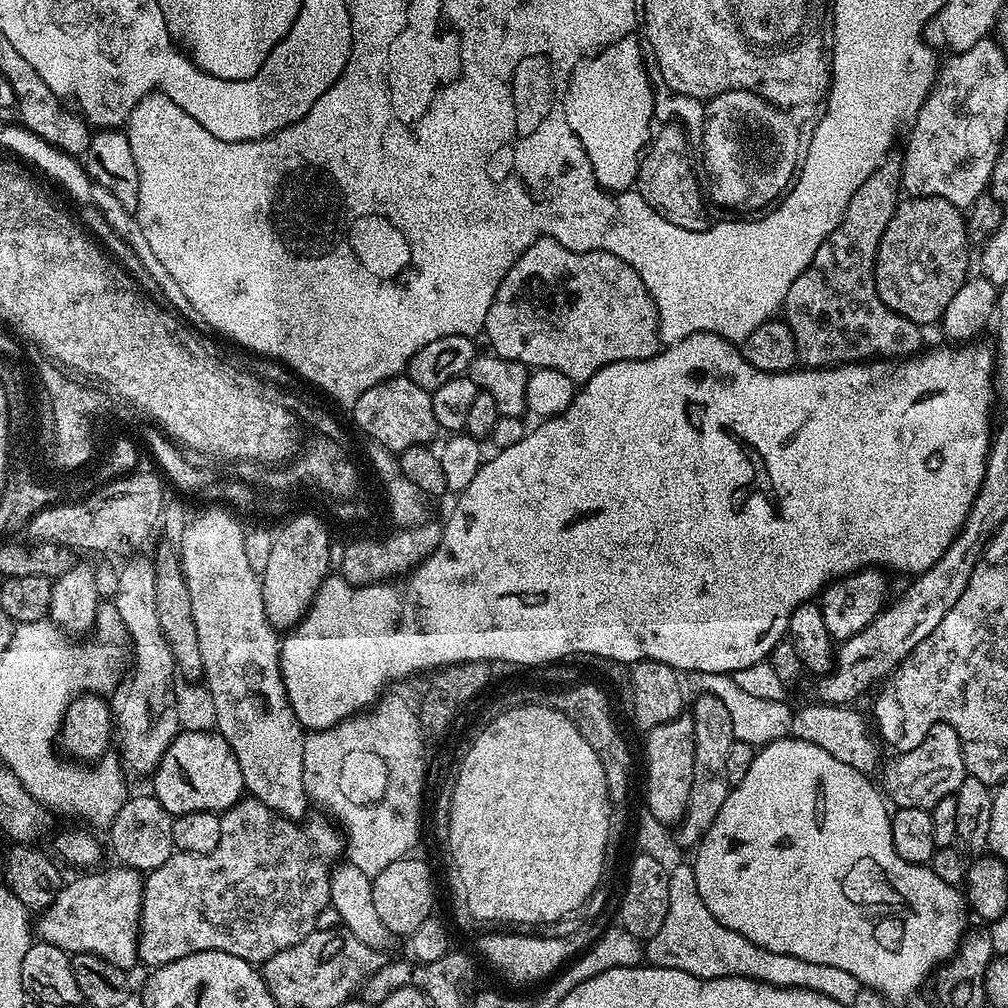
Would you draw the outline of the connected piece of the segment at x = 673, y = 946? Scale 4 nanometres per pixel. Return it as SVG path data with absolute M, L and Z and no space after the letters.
M692 864L671 865L668 881L670 882L670 910L654 938L646 942L646 960L653 968L682 970L682 974L694 974L694 978L713 980L727 976L741 976L757 980L763 984L773 984L779 988L805 988L834 998L842 1006L852 1006L862 986L854 974L838 970L838 966L822 966L822 962L806 962L806 958L794 958L790 954L774 954L762 946L754 946L750 938L734 934L702 902L698 894L698 882Z

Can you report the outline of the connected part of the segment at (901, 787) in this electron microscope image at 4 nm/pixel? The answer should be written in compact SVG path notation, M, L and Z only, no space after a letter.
M949 724L930 726L926 738L914 746L914 750L906 750L893 755L888 765L883 765L884 784L882 792L896 808L931 809L942 798L956 793L966 777L964 771L964 755L960 739Z

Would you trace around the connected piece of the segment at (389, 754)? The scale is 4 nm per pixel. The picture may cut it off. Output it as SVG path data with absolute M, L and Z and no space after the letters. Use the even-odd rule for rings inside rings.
M391 694L376 701L372 718L368 720L365 710L329 728L309 731L304 737L302 766L308 799L342 825L347 863L362 870L362 874L376 877L390 863L407 857L420 840L424 740L417 709L413 705L411 708L402 697ZM356 740L360 742L360 750L354 750ZM374 744L378 744L378 750L374 750ZM364 750L378 752L386 758L382 762L388 766L366 768L366 764L352 760L352 754Z

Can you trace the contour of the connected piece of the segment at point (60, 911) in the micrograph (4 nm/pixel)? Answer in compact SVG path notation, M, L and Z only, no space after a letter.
M115 867L109 872L100 873L100 870L96 870L91 874L77 875L80 876L77 880L69 879L60 889L60 893L56 895L51 906L45 912L39 913L34 924L35 935L43 943L58 946L63 952L69 954L78 952L94 954L125 970L137 967L140 958L138 942L140 941L140 911L144 893L144 876L134 868Z

